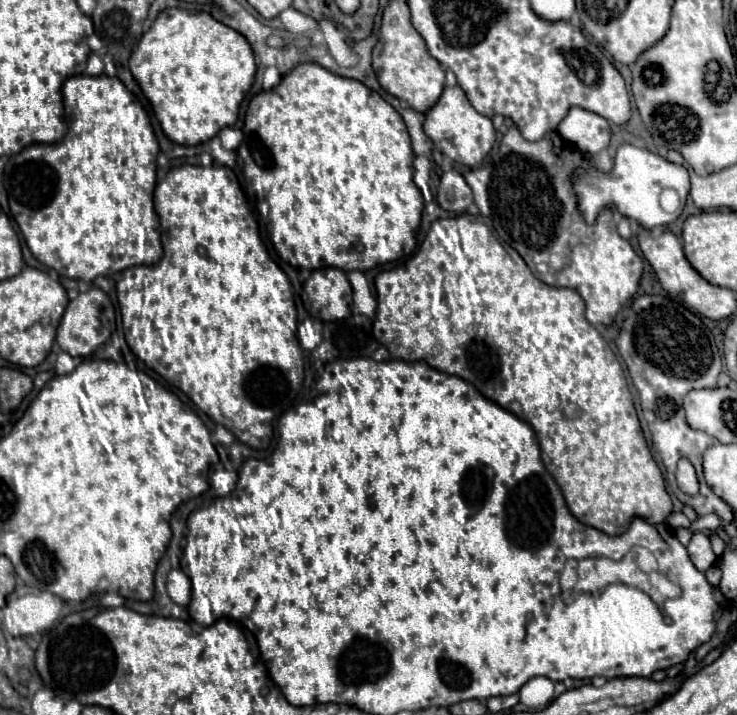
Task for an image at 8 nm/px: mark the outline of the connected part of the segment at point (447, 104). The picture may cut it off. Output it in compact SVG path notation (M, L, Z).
M445 87L443 95L435 103L435 107L425 113L423 127L437 151L441 151L445 157L453 159L455 163L461 163L467 167L477 167L495 143L495 129L493 129L491 119L473 109L473 105L469 103L469 99L461 91L461 87Z

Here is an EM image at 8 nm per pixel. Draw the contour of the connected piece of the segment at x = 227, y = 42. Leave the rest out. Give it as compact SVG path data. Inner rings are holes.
M169 9L161 13L153 27L143 35L137 51L133 51L129 59L129 69L149 99L167 139L179 145L199 145L215 137L223 127L235 125L239 105L255 79L255 55L243 35L215 21L209 13Z

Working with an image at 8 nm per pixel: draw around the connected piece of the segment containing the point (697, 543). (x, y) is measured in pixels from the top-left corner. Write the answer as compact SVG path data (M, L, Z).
M695 531L689 545L687 545L687 551L689 551L689 557L693 561L693 565L699 569L699 571L707 571L715 561L717 561L717 555L711 551L711 543L709 543L709 537L701 531Z

